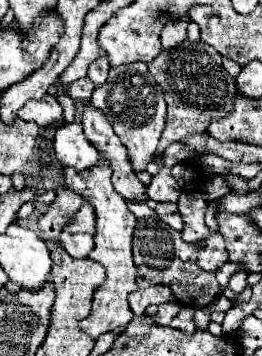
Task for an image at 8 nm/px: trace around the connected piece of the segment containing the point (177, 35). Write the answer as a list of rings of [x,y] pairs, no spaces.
[[[181,17],[175,23],[167,23],[167,27],[163,27],[161,31],[161,45],[165,51],[171,51],[173,47],[177,47],[179,43],[185,41],[185,29],[187,29],[189,17]]]

